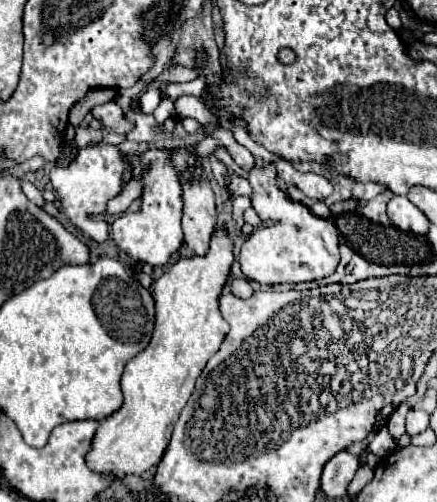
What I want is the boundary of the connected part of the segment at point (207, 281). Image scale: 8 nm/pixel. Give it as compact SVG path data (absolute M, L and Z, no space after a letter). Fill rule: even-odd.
M217 227L211 233L209 251L205 255L179 257L179 261L153 283L157 307L155 331L147 349L125 367L121 377L121 409L105 417L95 433L93 447L87 455L93 471L113 473L121 479L125 475L141 475L159 463L179 413L193 393L197 377L215 351L219 351L229 331L219 311L219 295L229 279L233 261L233 239L225 227Z

